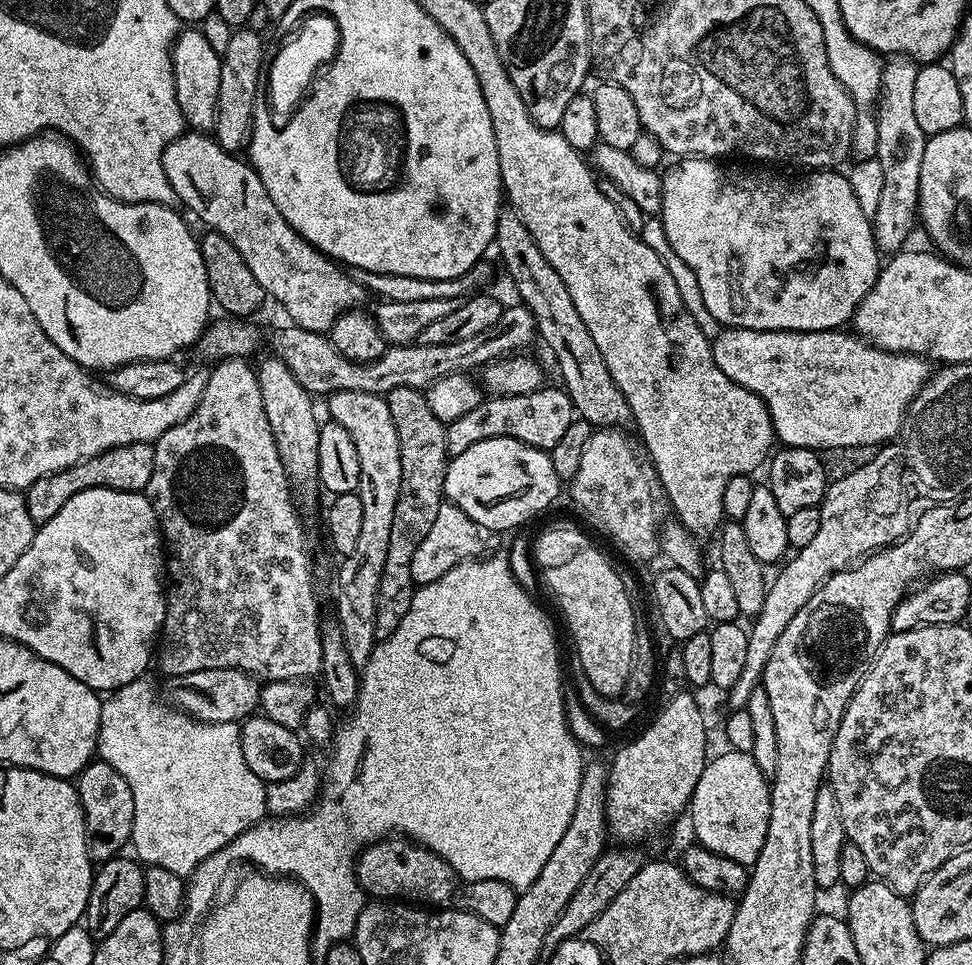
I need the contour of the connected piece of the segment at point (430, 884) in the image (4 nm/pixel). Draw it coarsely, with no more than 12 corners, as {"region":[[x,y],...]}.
{"region":[[407,838],[369,844],[356,881],[380,902],[478,914],[496,928],[517,889],[462,880]]}

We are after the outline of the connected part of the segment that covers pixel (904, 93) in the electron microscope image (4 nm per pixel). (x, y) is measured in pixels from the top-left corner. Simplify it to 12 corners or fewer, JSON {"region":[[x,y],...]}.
{"region":[[916,61],[884,65],[876,108],[882,195],[876,247],[895,254],[918,224],[926,142]]}

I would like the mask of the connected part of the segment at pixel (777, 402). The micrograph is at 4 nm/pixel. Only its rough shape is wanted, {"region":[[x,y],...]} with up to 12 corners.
{"region":[[725,327],[710,347],[786,448],[900,435],[925,357],[848,330]]}

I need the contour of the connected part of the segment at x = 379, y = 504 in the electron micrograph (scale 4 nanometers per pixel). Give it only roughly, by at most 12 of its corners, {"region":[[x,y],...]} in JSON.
{"region":[[334,392],[358,450],[362,531],[339,561],[334,616],[363,670],[394,506],[400,439],[383,396]]}

